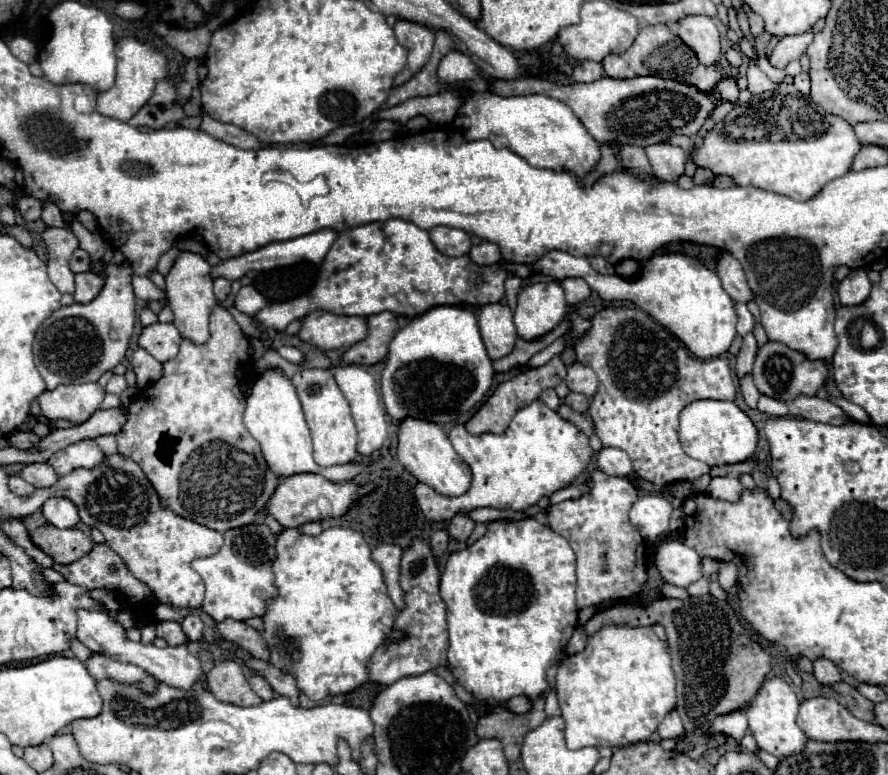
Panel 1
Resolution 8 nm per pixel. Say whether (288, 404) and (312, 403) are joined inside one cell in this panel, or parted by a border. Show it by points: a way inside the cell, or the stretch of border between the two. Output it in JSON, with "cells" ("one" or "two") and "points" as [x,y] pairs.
{"cells":"two","points":[[291,379],[295,385],[303,407],[305,420],[312,434],[312,449],[315,462],[319,466],[329,467],[349,464],[349,462],[359,459]]}

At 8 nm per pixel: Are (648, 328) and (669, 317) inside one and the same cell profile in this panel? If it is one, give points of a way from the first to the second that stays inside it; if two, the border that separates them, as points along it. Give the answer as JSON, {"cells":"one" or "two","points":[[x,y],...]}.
{"cells":"two","points":[[636,306],[649,316],[652,316],[659,324],[662,324],[670,333],[673,333],[681,340],[694,357],[711,359],[727,356]]}

